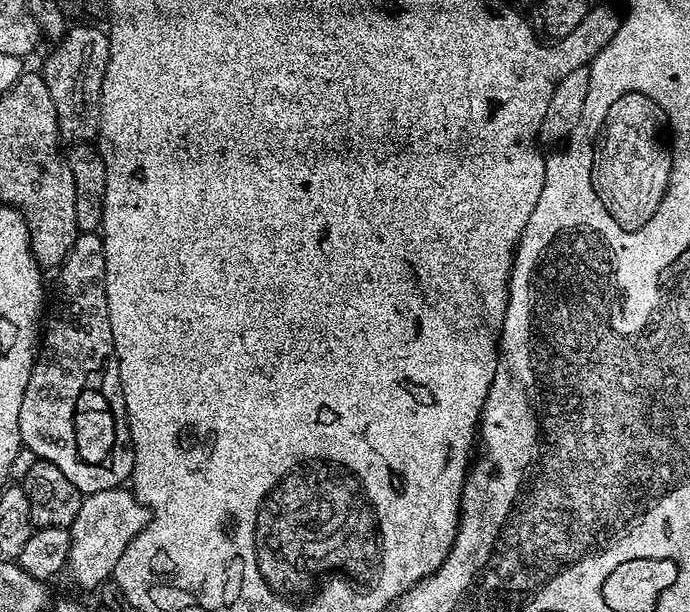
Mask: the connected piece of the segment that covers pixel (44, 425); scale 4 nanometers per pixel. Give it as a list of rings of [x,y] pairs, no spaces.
[[[100,232],[79,233],[70,254],[55,276],[56,297],[53,300],[51,297],[50,311],[42,328],[42,343],[32,365],[26,394],[22,394],[22,410],[18,414],[20,442],[27,451],[29,448],[33,452],[33,457],[58,466],[58,470],[62,470],[62,474],[66,474],[66,478],[70,478],[70,482],[74,482],[82,494],[118,488],[127,485],[132,479],[134,450],[114,338],[110,330],[110,314],[106,310],[103,235]]]

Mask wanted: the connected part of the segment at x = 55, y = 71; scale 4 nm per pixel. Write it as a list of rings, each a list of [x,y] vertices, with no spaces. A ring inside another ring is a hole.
[[[80,24],[77,28],[69,27],[63,38],[53,48],[56,49],[44,60],[42,75],[46,82],[46,90],[50,90],[50,98],[54,98],[54,114],[58,114],[60,139],[68,146],[95,141],[100,135],[102,78],[106,74],[110,58],[110,42],[107,31],[103,27],[91,28],[88,24]]]

